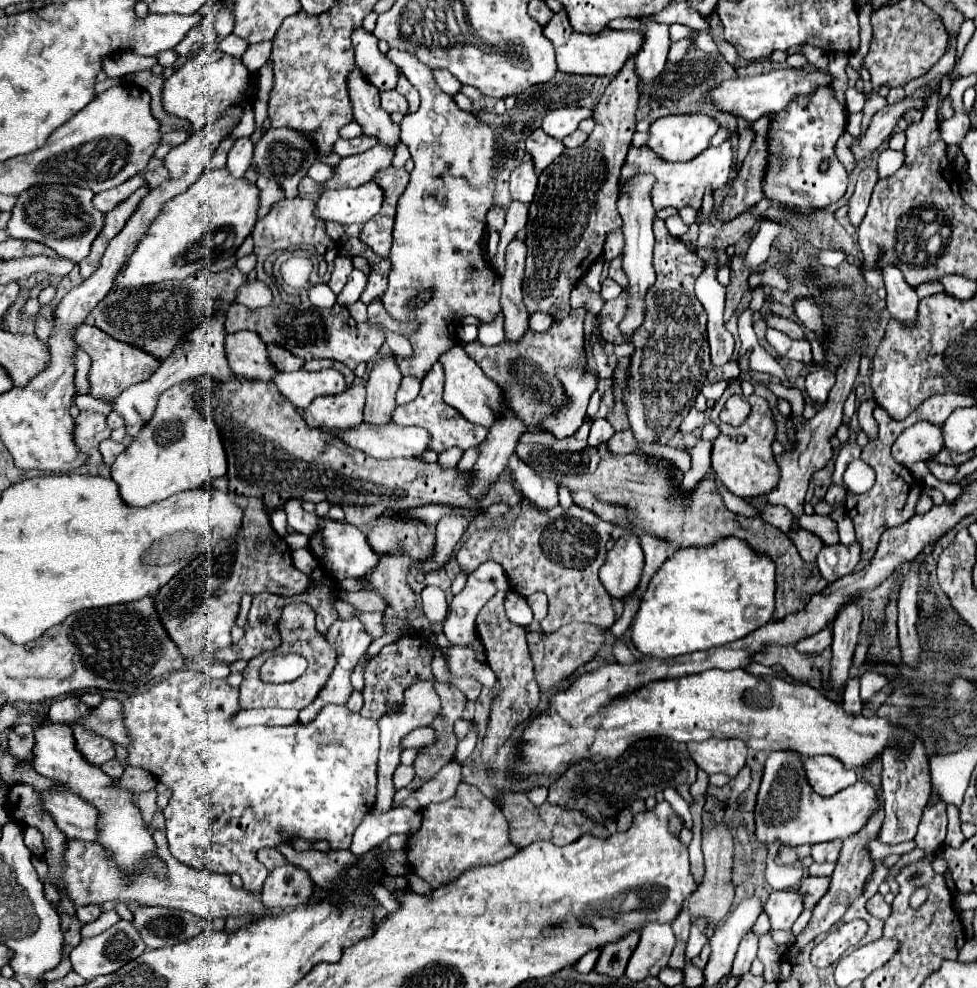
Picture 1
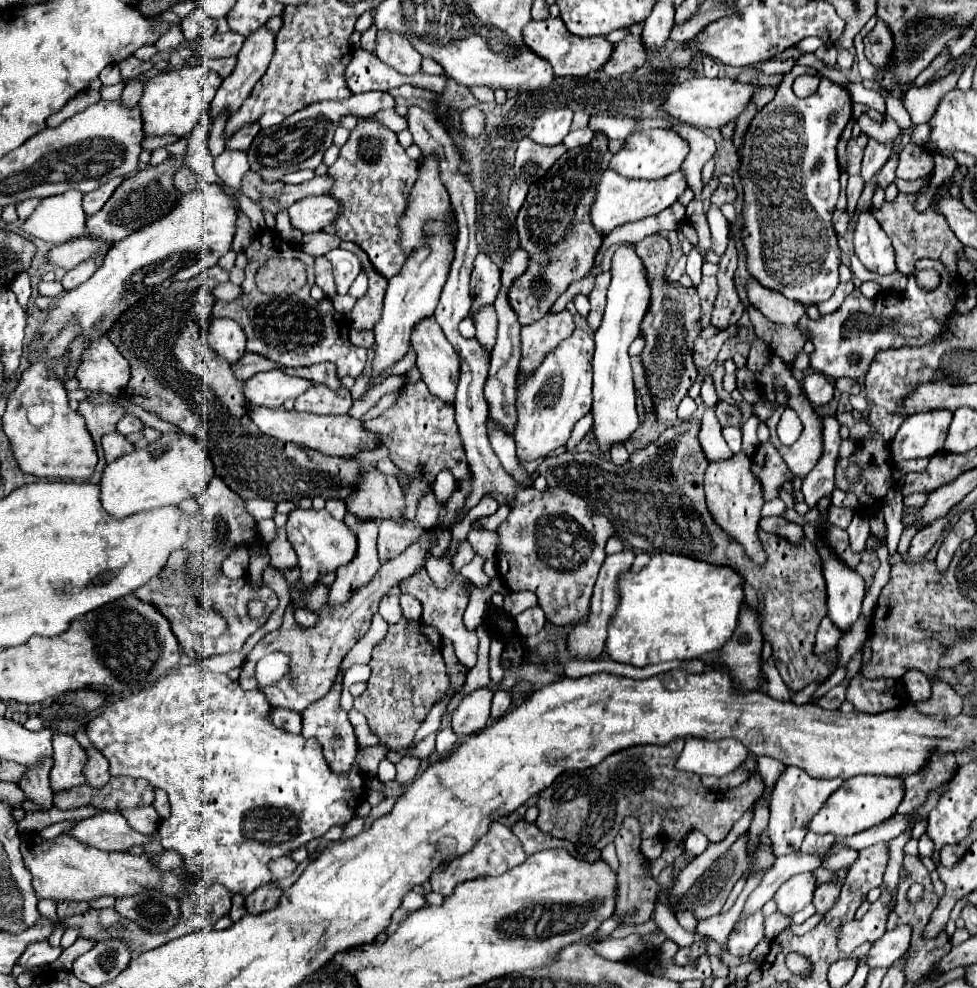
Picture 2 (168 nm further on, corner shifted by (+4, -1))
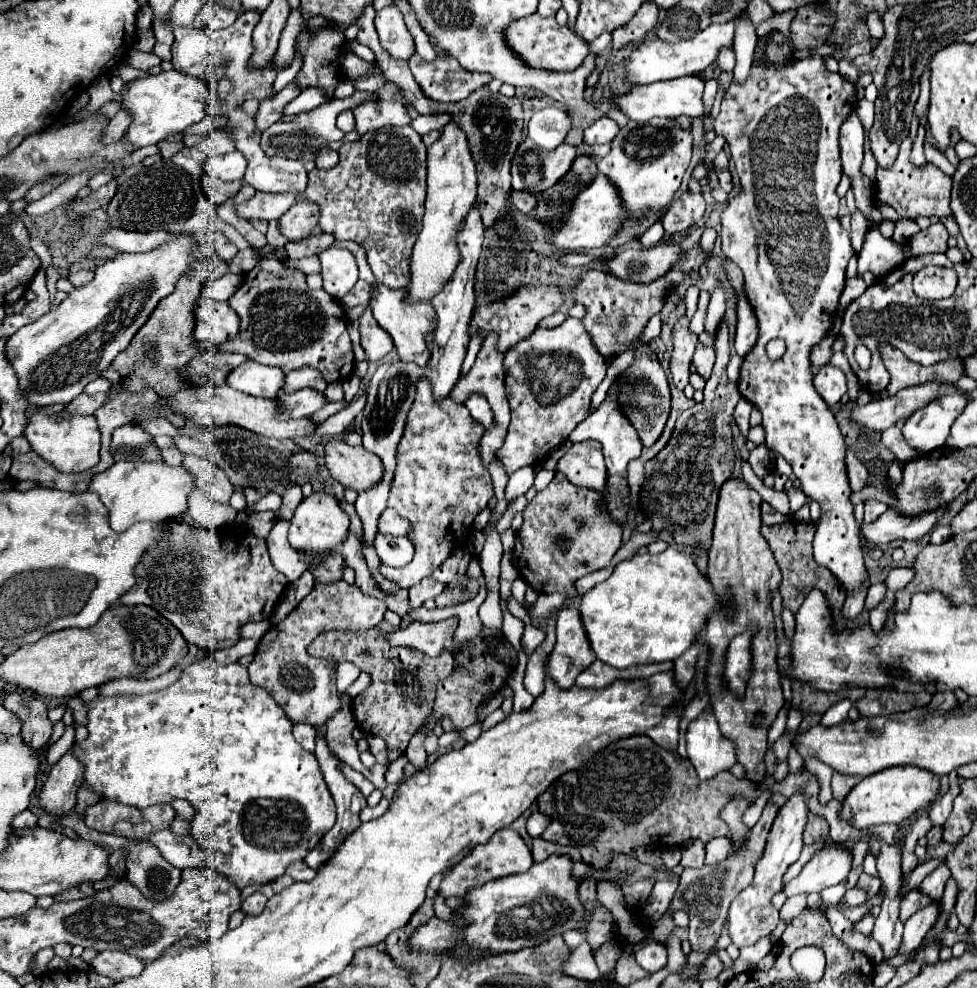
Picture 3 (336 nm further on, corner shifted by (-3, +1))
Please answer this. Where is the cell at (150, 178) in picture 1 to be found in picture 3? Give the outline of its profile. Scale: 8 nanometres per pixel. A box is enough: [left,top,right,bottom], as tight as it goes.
[201,174,243,206]

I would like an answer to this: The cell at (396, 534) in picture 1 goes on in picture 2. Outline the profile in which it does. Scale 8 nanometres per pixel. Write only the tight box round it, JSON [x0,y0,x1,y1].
[346,464,404,520]

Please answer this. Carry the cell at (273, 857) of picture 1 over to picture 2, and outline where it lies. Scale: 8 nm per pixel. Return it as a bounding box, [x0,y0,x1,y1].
[270,856,296,878]

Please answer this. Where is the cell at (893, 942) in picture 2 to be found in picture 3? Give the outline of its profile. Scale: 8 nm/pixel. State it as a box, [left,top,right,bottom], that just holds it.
[899,904,939,954]

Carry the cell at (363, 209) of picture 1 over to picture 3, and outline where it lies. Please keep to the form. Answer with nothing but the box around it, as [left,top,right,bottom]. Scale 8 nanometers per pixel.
[279,200,319,240]

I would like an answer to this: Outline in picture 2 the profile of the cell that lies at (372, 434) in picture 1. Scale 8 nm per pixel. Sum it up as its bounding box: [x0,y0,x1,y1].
[246,402,382,456]

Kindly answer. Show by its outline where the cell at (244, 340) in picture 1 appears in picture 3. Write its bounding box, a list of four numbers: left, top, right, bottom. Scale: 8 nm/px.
[195,298,239,344]

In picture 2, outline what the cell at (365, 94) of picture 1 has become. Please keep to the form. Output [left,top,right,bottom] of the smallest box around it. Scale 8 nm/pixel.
[328,118,420,278]

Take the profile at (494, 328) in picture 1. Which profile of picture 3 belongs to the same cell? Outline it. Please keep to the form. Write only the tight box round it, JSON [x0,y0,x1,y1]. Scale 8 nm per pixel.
[513,472,621,602]

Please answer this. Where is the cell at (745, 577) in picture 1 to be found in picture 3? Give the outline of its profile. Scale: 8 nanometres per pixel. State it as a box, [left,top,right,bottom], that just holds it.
[579,548,725,668]

